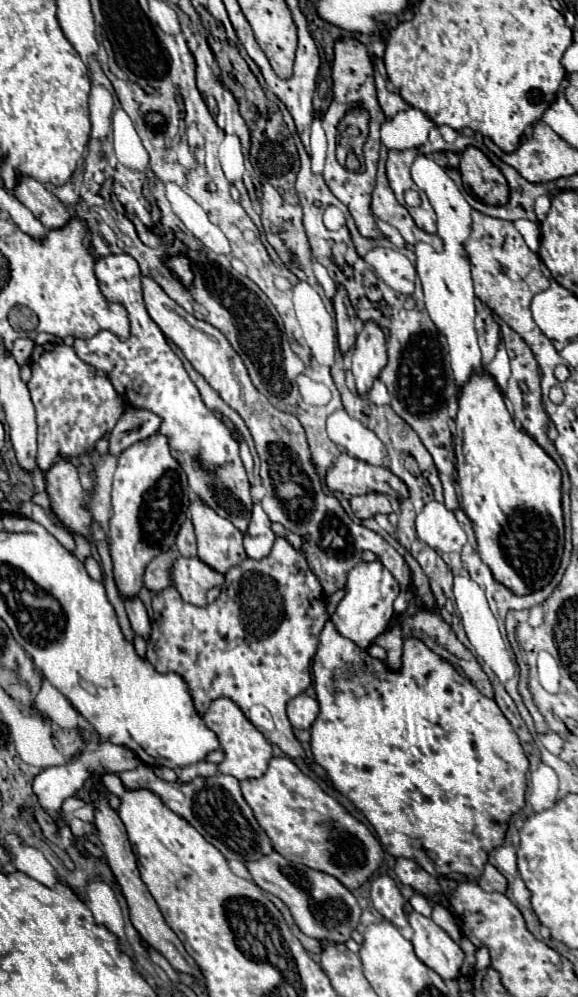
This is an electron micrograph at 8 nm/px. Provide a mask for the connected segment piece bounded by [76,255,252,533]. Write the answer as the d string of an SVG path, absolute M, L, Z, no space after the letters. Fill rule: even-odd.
M108 255L95 263L94 273L104 297L122 303L128 311L130 337L122 345L80 345L76 355L106 373L128 405L160 415L162 423L158 433L168 439L172 457L184 467L192 493L244 533L252 515L252 497L246 469L238 455L238 443L204 405L196 385L184 371L182 361L174 355L164 333L148 315L142 299L138 263L130 255Z

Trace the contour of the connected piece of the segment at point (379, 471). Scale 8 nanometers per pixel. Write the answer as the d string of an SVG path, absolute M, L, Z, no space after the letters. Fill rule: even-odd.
M342 453L336 457L336 463L326 471L326 485L332 493L342 495L364 495L370 491L386 493L392 499L408 497L406 485L386 467L376 467L350 455Z

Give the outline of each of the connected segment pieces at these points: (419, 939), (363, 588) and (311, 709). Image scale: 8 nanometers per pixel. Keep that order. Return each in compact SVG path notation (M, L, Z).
M416 911L408 913L408 923L414 931L412 945L418 959L434 969L444 981L456 979L464 961L462 949L450 939L450 935L442 927Z
M360 561L352 571L346 575L346 595L338 603L332 623L340 635L356 643L358 647L370 647L372 641L382 635L392 619L394 619L394 599L400 593L398 581L380 561Z
M302 693L302 695L296 695L296 697L292 697L288 701L286 711L288 711L290 725L294 729L310 729L312 723L316 721L316 717L318 717L320 707L318 707L316 699L312 699L306 693Z

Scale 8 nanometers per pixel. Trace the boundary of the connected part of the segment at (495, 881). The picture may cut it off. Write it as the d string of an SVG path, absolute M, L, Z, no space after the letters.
M488 863L488 865L484 867L482 877L480 877L480 887L482 887L484 891L504 893L504 891L506 891L506 879L504 879L504 875L502 875L496 867L492 867L492 865Z

